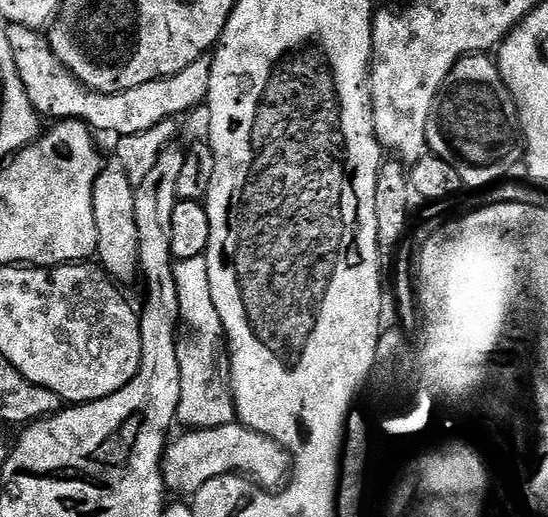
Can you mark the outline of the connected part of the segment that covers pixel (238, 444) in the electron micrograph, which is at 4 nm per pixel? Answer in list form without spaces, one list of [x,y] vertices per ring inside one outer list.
[[[236,421],[220,427],[187,429],[166,444],[161,462],[161,478],[168,492],[194,493],[205,481],[221,475],[241,475],[260,489],[275,489],[288,478],[289,455],[267,435]]]

